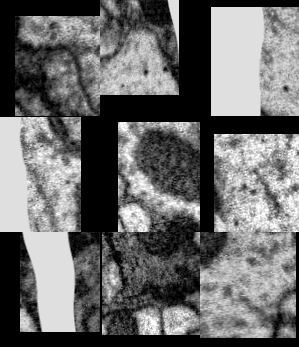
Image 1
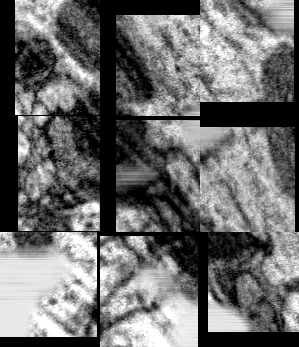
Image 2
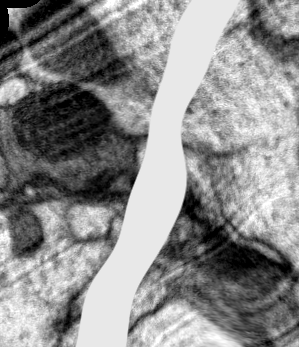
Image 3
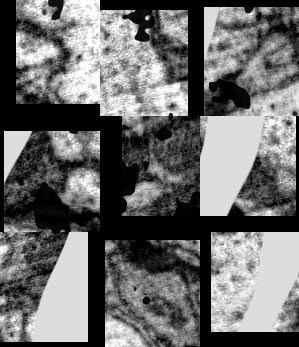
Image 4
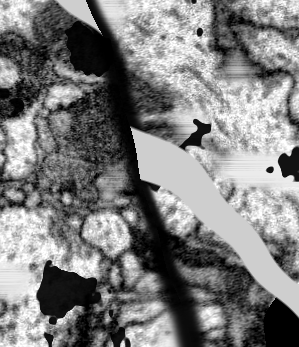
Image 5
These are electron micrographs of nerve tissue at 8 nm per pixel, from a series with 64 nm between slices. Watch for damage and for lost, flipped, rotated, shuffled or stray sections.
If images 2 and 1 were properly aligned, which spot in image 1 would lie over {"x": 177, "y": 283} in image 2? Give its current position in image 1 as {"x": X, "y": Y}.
{"x": 136, "y": 26}

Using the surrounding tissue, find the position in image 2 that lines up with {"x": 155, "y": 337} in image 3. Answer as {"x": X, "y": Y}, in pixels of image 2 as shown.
{"x": 153, "y": 336}

